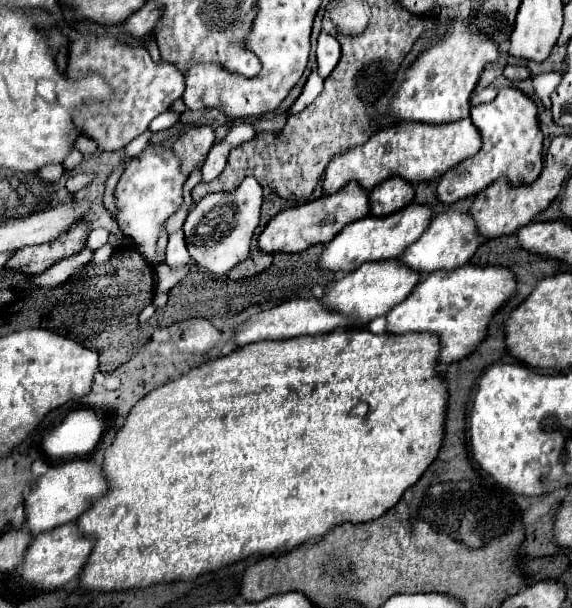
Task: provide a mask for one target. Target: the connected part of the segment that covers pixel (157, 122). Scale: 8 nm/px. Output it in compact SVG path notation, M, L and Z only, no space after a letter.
M165 110L163 114L159 114L153 122L151 122L151 132L159 132L159 130L165 130L165 128L171 128L175 122L179 120L179 112L173 112L173 110Z

